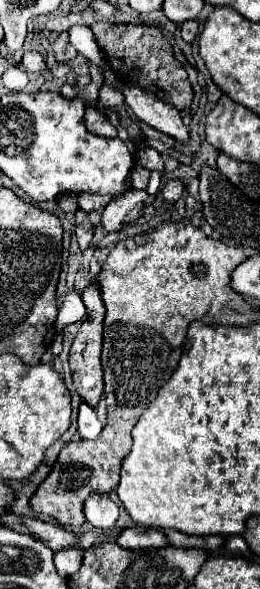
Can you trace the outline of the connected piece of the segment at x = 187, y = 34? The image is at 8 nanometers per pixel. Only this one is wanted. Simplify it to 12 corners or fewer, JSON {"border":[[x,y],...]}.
{"border":[[197,21],[183,23],[181,29],[183,41],[195,41],[199,35]]}

